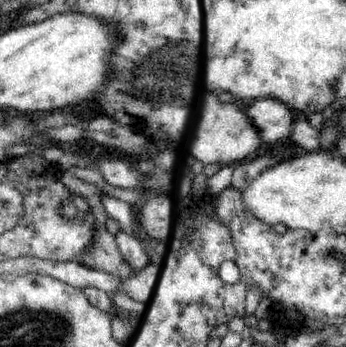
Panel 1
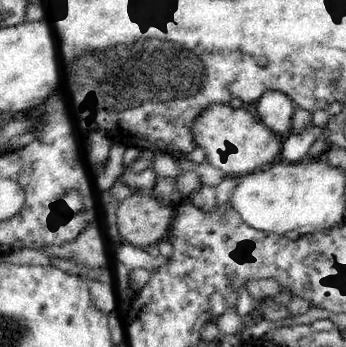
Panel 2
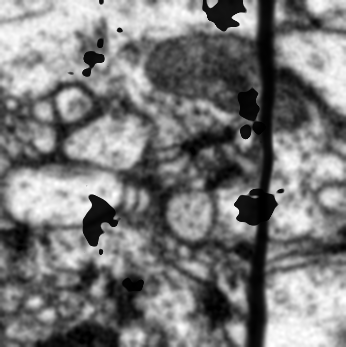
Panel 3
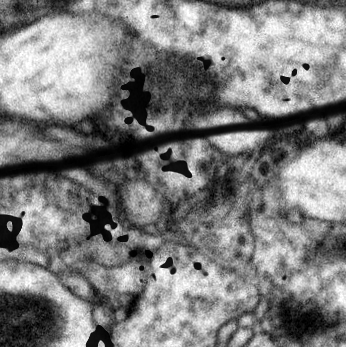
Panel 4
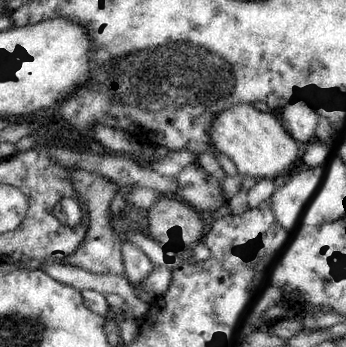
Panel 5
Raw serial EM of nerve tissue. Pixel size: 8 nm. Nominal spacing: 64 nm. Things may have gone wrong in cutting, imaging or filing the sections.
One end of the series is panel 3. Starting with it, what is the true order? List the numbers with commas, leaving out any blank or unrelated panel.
3, 2, 5, 1, 4

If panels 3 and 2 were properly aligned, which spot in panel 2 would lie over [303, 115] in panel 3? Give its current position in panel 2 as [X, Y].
[52, 111]

